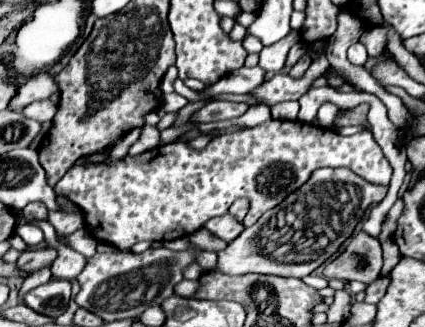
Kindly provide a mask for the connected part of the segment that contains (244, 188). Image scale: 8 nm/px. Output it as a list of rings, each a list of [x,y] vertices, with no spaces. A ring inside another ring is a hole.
[[[267,120],[251,130],[245,132],[231,132],[211,140],[203,150],[193,150],[185,142],[173,142],[139,156],[127,156],[121,162],[103,164],[87,164],[87,166],[73,166],[55,186],[57,196],[65,196],[73,204],[77,204],[85,214],[87,230],[101,242],[113,244],[121,250],[129,250],[133,244],[147,240],[175,240],[181,236],[189,236],[205,226],[209,218],[223,216],[233,200],[249,198],[251,208],[245,218],[245,226],[253,226],[263,212],[271,206],[277,206],[287,194],[295,188],[305,184],[313,170],[323,166],[347,166],[365,180],[373,184],[389,186],[391,180],[391,166],[383,156],[379,144],[373,140],[371,132],[359,132],[353,136],[341,136],[335,130],[311,126],[305,122],[281,122],[281,120]]]

